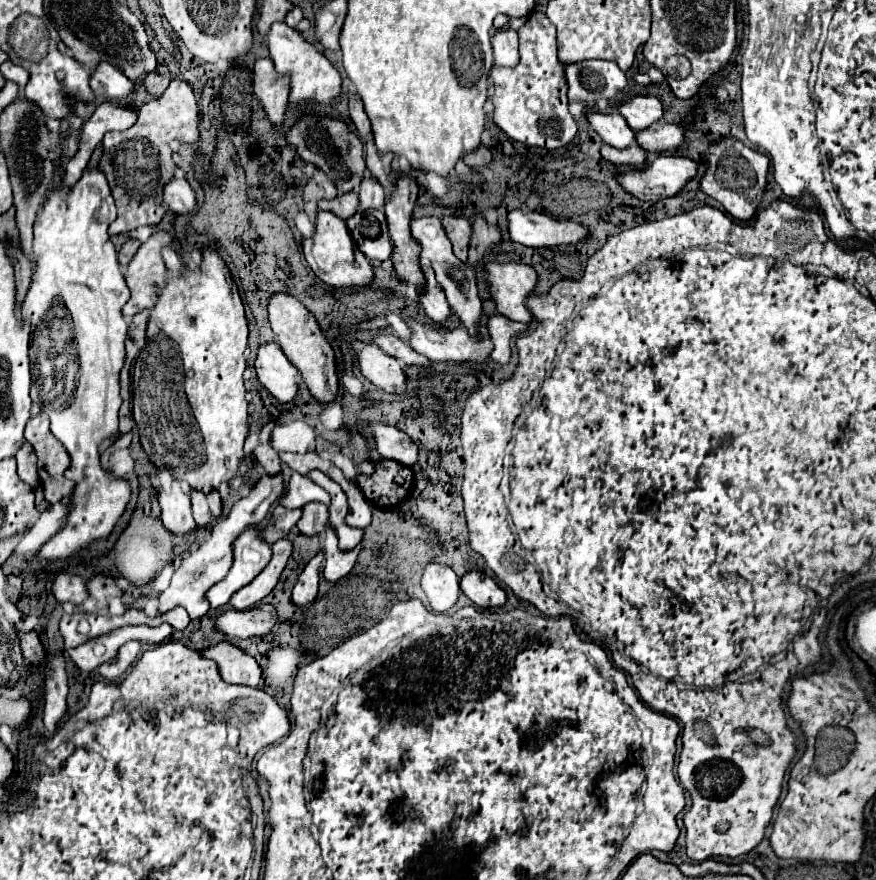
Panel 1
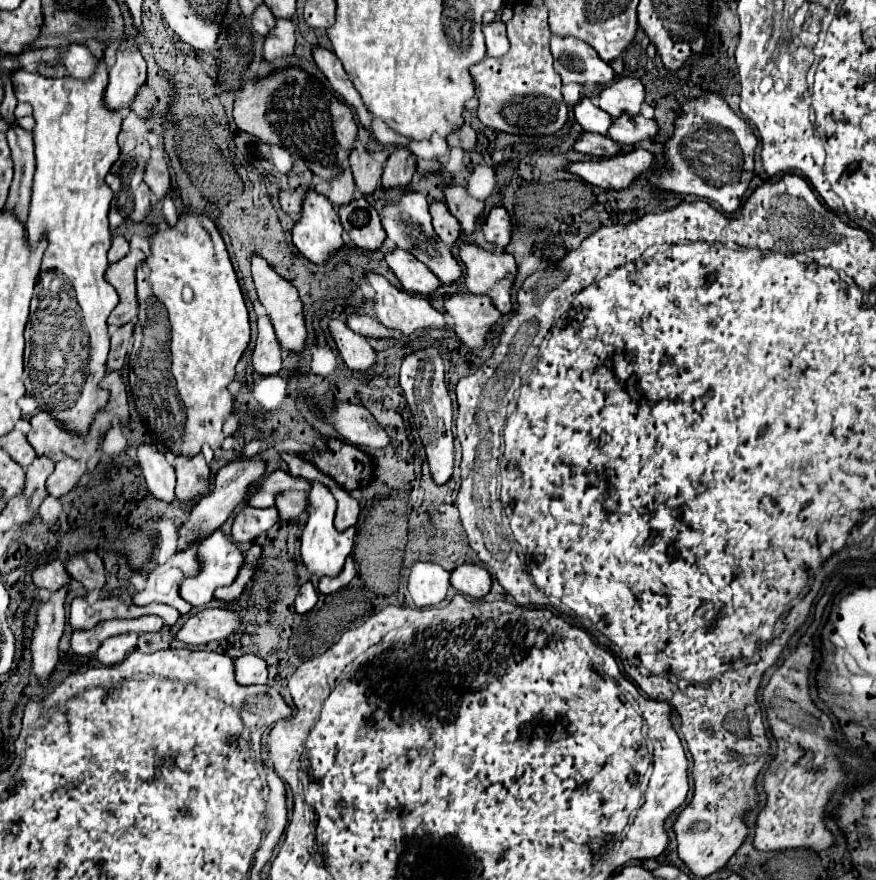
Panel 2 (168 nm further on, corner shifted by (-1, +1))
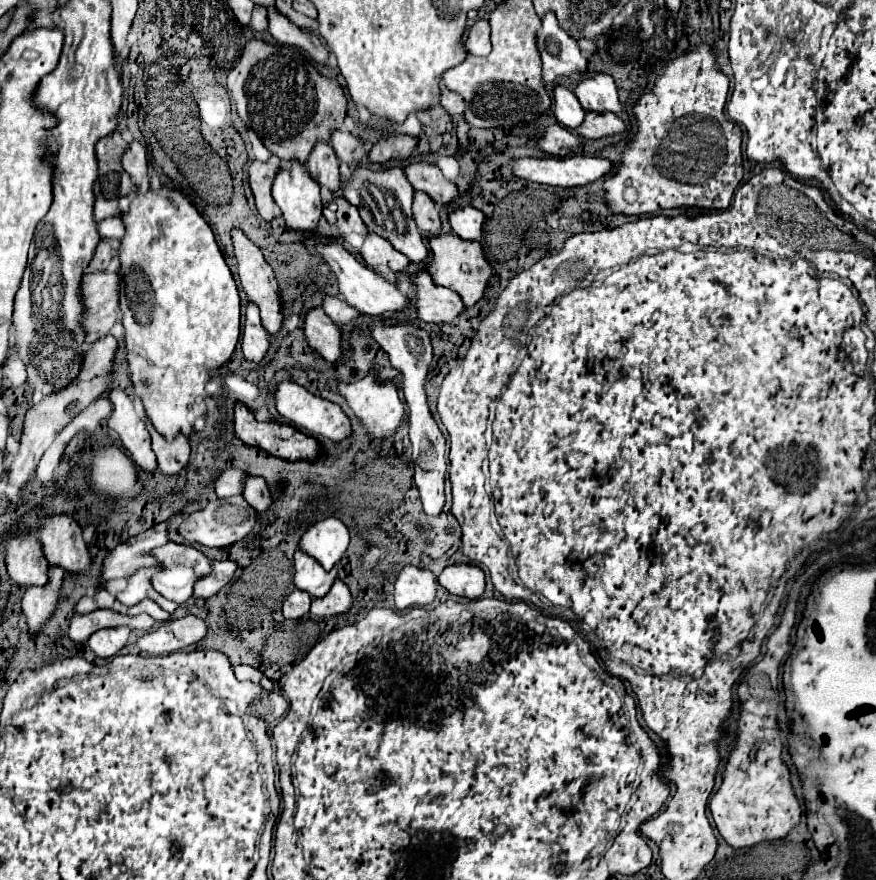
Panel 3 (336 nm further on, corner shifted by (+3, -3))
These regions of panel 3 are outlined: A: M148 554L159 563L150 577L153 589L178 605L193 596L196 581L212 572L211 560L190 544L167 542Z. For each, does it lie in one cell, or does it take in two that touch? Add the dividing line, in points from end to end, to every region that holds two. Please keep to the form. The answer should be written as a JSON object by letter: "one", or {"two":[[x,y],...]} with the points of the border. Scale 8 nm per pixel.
{"A":"one"}

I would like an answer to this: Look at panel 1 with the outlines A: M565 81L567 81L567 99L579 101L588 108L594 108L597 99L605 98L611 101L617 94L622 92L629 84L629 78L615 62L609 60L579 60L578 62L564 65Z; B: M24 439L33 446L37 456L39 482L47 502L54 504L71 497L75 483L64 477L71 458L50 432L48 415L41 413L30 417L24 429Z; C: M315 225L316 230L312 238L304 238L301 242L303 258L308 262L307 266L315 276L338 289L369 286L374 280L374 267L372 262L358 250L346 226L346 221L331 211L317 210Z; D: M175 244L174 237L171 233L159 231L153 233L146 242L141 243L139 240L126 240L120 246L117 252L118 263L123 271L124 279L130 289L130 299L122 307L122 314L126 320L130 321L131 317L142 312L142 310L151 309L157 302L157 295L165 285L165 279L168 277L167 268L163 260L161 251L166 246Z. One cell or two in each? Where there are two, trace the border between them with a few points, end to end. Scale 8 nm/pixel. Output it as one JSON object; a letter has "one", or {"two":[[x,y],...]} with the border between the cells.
{"A":"one","B":"one","C":"one","D":{"two":[[141,243],[127,263],[124,271]]}}

